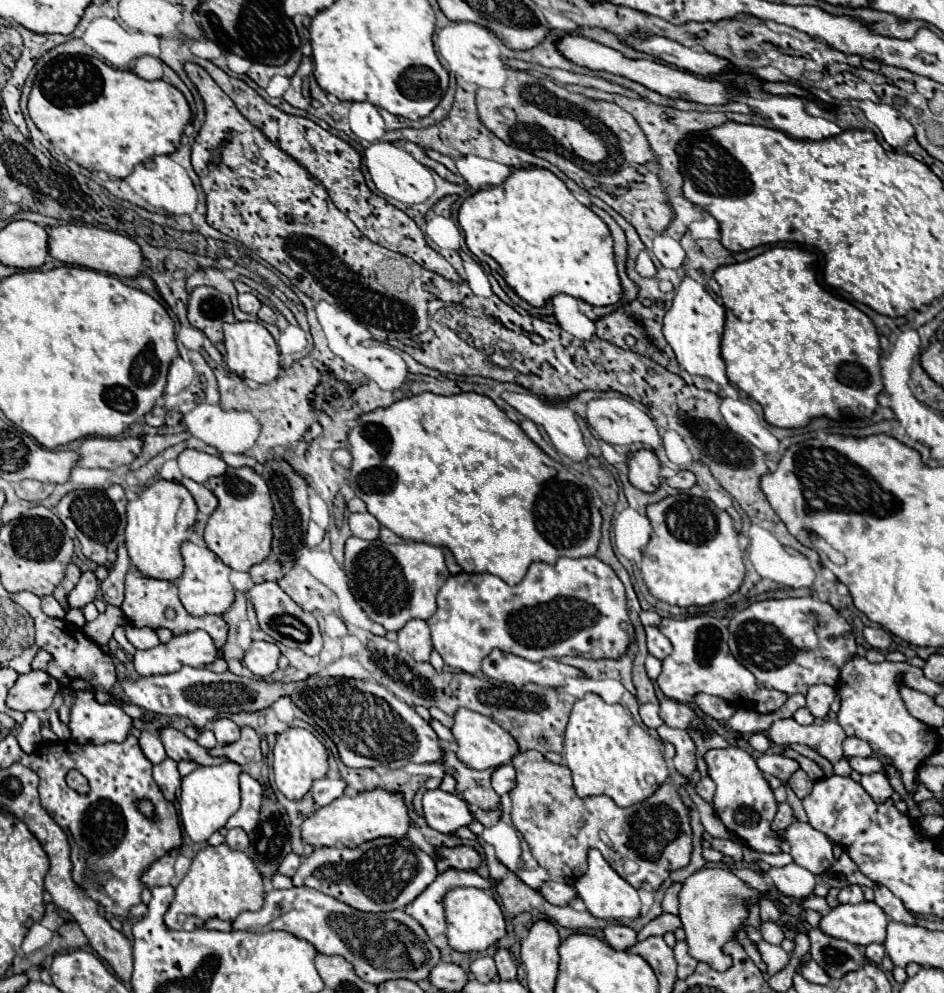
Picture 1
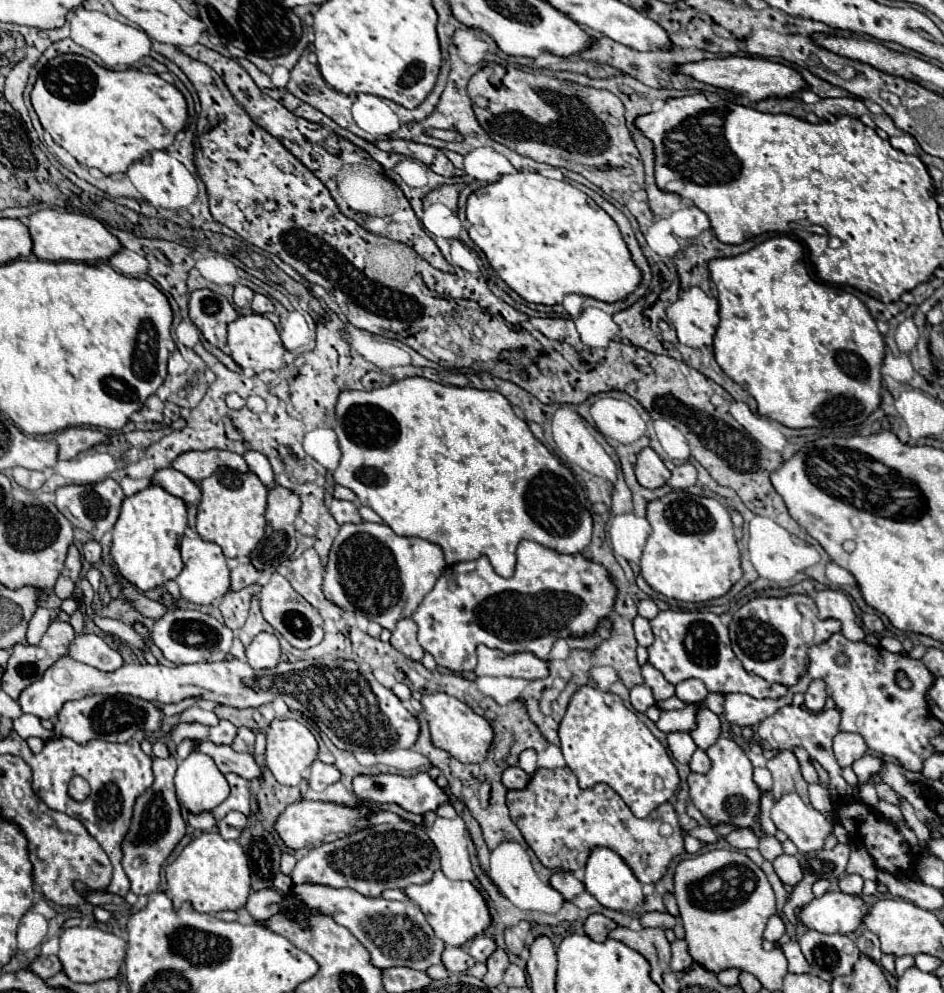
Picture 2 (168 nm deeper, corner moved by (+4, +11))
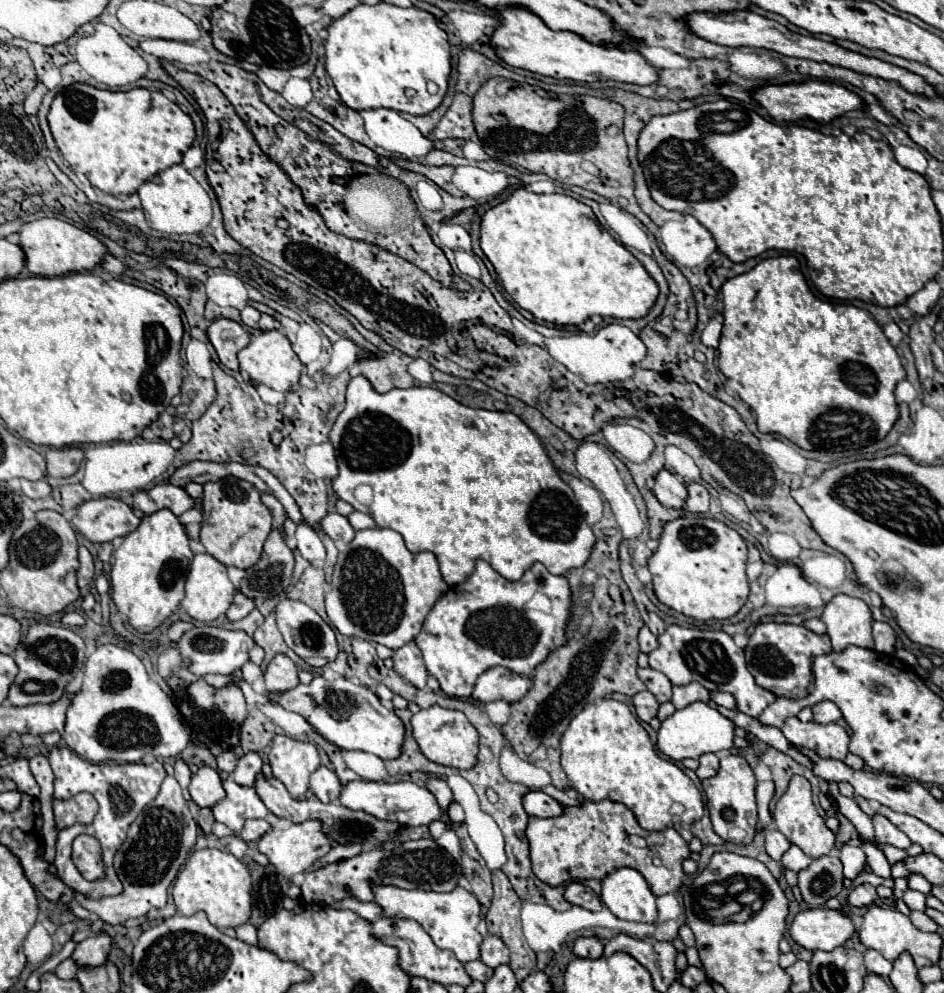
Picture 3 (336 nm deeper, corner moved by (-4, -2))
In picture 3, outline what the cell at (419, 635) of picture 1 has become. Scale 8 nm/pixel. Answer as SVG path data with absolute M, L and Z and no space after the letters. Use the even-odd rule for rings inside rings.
M408 642L402 648L394 652L394 670L408 682L412 682L416 688L426 688L428 670L422 660L422 652L416 646L416 642Z

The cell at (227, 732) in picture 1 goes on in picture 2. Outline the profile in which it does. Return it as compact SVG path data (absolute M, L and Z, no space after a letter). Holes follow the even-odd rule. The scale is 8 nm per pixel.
M220 721L216 727L210 727L208 739L216 745L230 745L236 737L236 727L230 721Z

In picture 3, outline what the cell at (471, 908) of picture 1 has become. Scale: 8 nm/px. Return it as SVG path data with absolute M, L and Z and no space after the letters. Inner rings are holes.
M378 886L374 888L374 892L376 892L376 902L384 908L382 916L398 916L398 918L416 920L428 932L428 936L438 948L452 950L462 964L480 958L482 934L478 932L478 924L482 916L480 916L480 902L472 892L466 892L460 886L456 886L452 892L446 892L446 894L402 890L392 886Z

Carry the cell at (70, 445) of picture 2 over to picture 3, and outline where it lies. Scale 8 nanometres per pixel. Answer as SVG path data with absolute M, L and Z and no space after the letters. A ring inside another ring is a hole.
M78 446L50 448L46 452L48 476L72 476L84 458L84 450Z

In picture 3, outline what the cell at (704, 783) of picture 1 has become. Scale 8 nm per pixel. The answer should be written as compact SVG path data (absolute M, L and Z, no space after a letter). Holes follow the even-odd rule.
M702 754L700 756L700 768L696 770L698 778L704 780L704 778L712 778L716 776L718 772L718 756L716 754Z

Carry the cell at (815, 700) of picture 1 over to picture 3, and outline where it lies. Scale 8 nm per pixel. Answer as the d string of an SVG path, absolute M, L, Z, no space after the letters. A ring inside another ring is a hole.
M822 700L822 702L814 704L812 712L814 712L814 722L818 722L818 724L830 724L830 722L836 722L838 718L842 718L840 708L830 700Z

